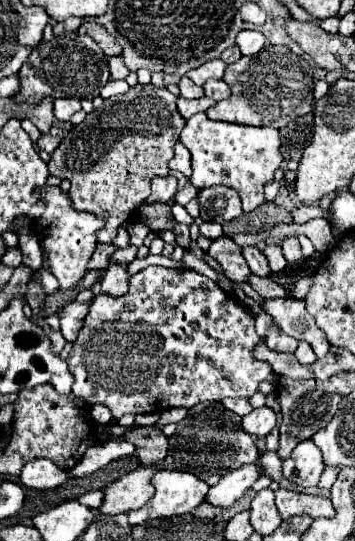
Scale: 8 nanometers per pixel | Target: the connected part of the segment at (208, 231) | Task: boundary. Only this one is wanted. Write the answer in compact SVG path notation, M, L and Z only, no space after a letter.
M203 222L203 224L199 226L199 232L201 232L201 236L205 236L205 238L211 238L211 240L215 240L215 238L223 236L223 230L221 230L221 226L219 226L219 224L209 224L209 222Z

